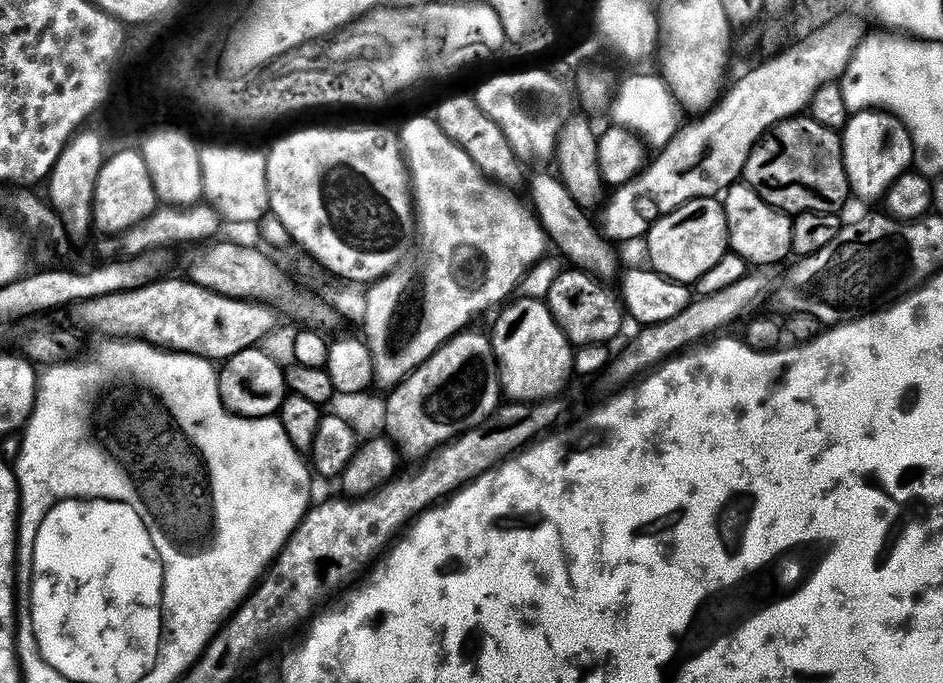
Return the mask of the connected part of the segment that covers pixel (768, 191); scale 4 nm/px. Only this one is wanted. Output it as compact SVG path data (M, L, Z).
M804 114L782 121L761 136L748 156L742 180L770 206L789 214L836 214L850 200L841 133L818 126L818 122Z

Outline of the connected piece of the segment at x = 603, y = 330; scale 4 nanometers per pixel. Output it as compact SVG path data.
M567 270L560 272L546 289L546 305L564 332L564 337L573 346L585 344L608 344L624 328L626 312L623 307L602 290L603 285L586 272Z

